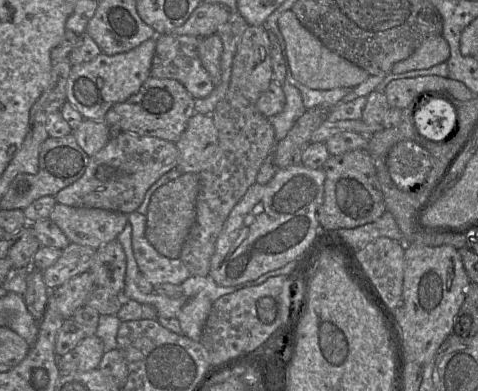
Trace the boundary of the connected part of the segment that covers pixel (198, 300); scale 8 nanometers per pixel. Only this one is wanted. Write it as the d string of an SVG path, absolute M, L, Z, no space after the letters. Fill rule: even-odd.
M198 293L188 299L177 314L183 335L194 341L200 341L212 304L213 302L204 293Z

